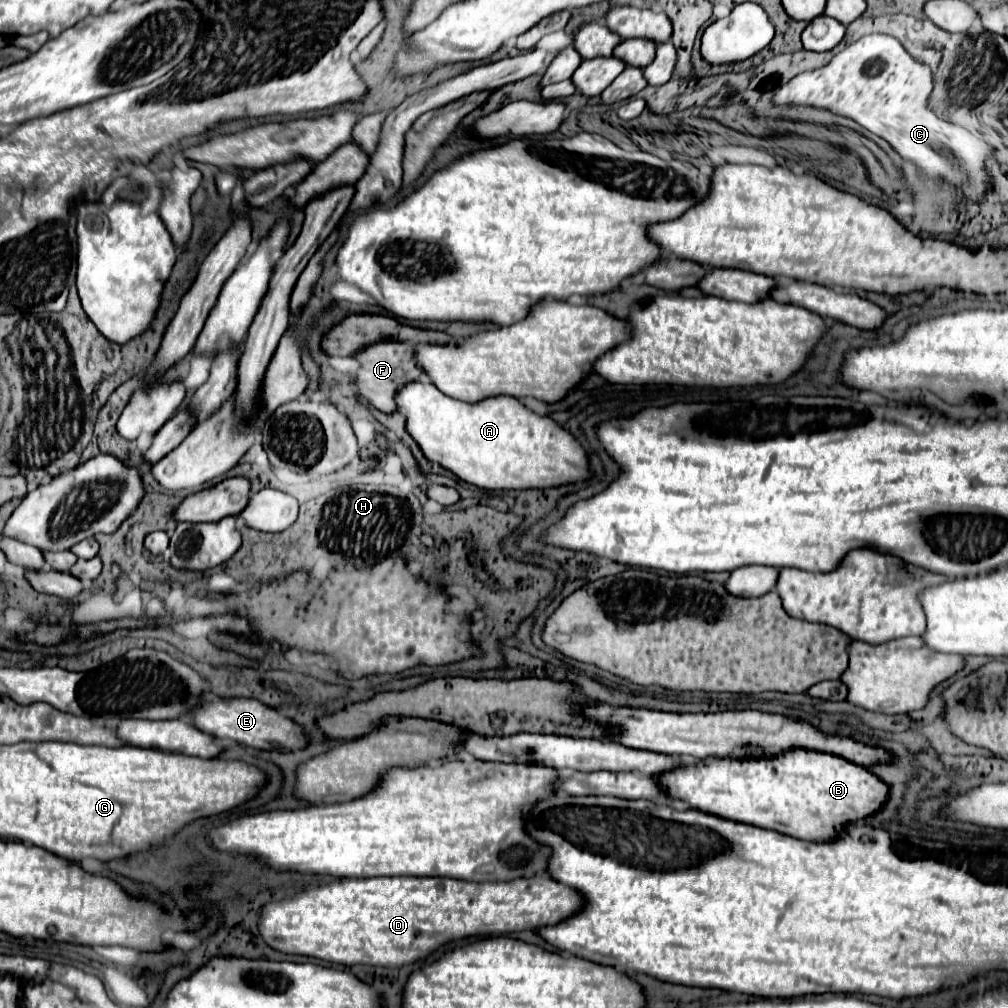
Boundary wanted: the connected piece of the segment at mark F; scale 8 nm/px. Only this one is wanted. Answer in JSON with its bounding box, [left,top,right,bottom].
[355,342,423,414]

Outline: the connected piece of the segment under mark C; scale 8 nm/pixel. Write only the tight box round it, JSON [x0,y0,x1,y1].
[775,34,989,200]

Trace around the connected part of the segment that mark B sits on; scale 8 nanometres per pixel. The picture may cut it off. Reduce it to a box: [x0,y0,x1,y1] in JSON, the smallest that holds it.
[659,750,889,840]

